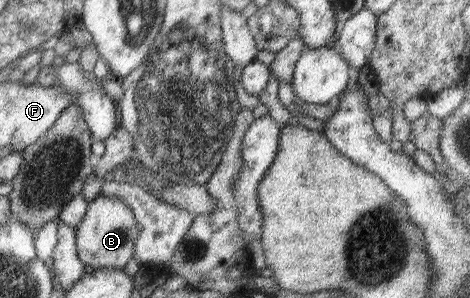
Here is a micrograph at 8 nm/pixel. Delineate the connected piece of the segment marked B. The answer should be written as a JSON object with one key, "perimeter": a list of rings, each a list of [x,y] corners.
{"perimeter":[[[97,196],[88,203],[83,222],[75,228],[78,257],[95,268],[117,268],[124,270],[125,265],[134,257],[133,247],[139,235],[137,222],[131,206],[117,196]]]}

